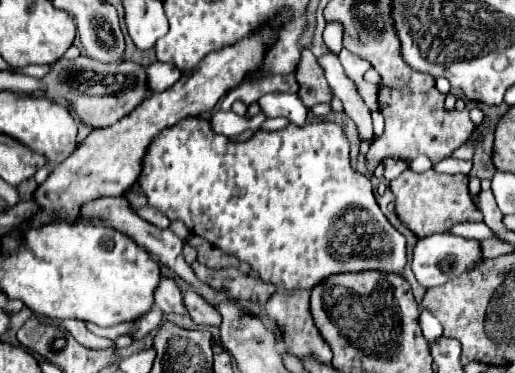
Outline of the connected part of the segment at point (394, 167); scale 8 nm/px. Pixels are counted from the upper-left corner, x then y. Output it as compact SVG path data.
M386 157L384 161L386 161L386 171L384 171L384 177L386 177L388 181L396 179L402 171L406 171L406 169L408 169L408 165L406 165L404 161L400 161L400 159L390 159L390 157Z

